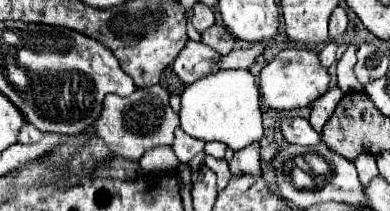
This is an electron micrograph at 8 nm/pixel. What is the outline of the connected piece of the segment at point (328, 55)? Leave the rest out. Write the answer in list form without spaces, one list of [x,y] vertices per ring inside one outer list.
[[[329,41],[329,43],[321,49],[319,61],[321,61],[321,65],[323,65],[325,69],[329,69],[329,67],[335,63],[335,51],[337,51],[337,43],[335,43],[335,41]]]

